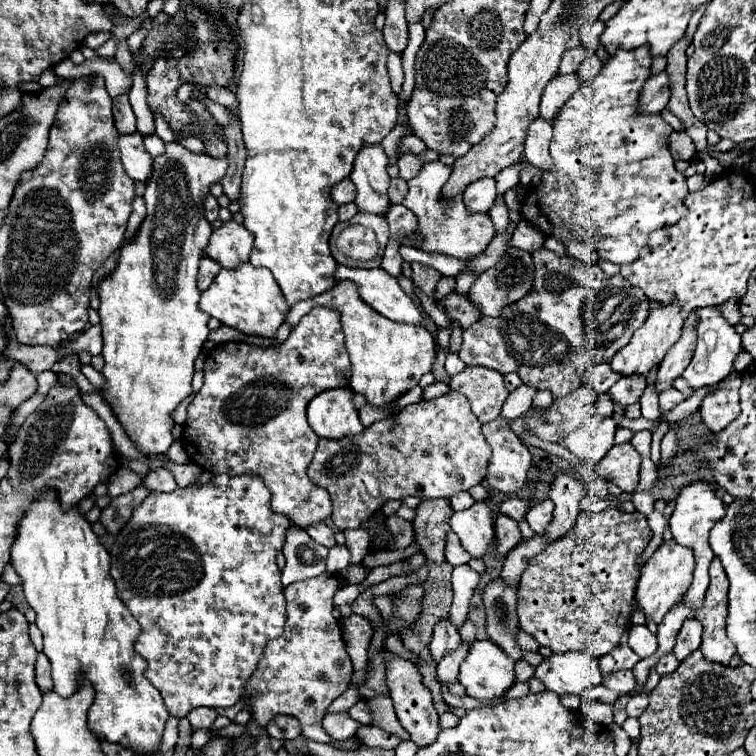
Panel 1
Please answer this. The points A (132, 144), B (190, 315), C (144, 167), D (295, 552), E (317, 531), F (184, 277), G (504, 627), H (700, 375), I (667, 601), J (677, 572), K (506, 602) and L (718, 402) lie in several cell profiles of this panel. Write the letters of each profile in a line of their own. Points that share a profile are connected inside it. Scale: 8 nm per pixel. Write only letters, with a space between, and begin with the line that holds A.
A C
B F
D
E
G K
H
I J
L

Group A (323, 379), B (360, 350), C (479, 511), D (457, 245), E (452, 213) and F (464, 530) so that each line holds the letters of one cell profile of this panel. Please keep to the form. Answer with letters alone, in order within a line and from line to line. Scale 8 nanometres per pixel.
A
B
C F
D E

